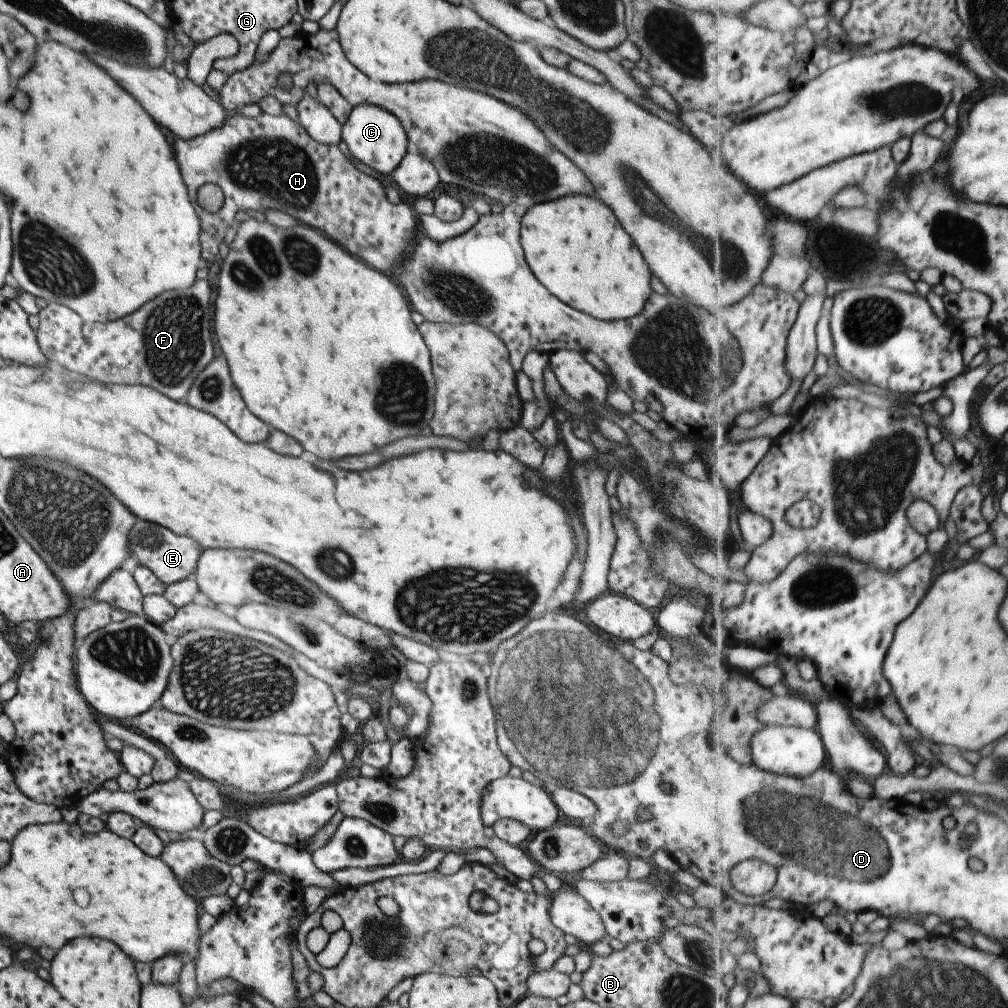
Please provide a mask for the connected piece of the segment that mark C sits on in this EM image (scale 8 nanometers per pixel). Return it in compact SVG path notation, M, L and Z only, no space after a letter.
M363 103L352 108L346 123L341 126L341 138L361 167L372 174L391 174L402 163L407 152L408 139L401 121L377 105Z

